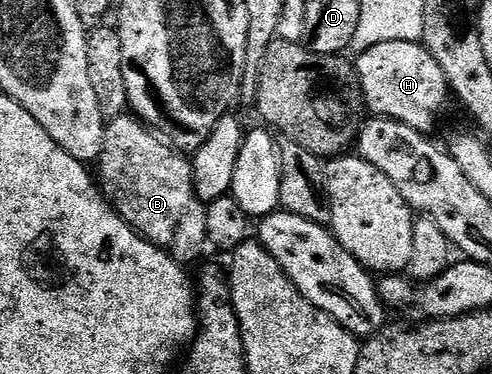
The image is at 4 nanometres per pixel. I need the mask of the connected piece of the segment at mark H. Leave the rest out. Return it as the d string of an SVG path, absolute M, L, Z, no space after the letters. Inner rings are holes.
M380 42L357 53L356 67L362 87L362 99L375 117L386 116L390 120L406 124L412 130L432 133L438 124L438 115L445 110L446 99L449 101L452 93L444 78L444 70L440 70L436 58L432 58L425 44Z

